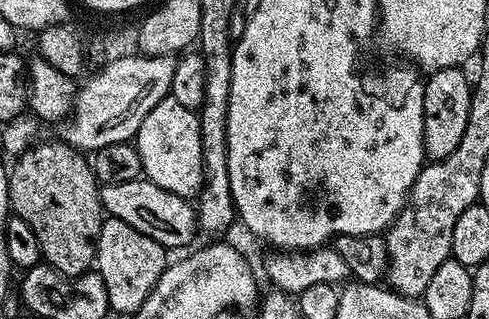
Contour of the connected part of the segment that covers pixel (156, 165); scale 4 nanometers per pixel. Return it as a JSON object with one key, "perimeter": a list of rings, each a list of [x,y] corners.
{"perimeter":[[[165,96],[151,114],[143,118],[135,137],[135,147],[144,179],[186,198],[196,197],[201,192],[207,180],[207,153],[201,149],[201,118],[194,109],[179,106],[173,96]]]}

